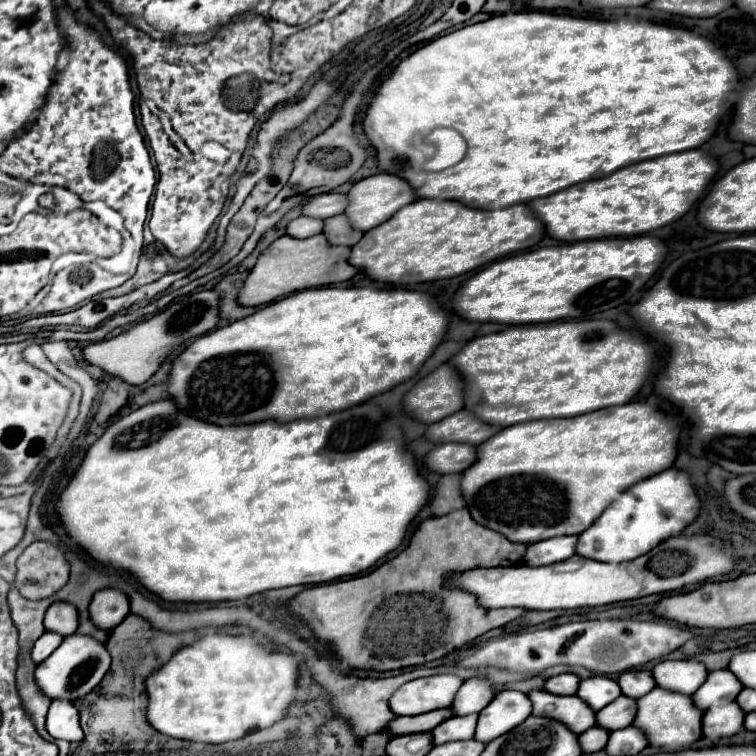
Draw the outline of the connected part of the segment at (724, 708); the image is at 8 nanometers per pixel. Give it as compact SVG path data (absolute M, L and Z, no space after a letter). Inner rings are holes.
M734 700L714 704L702 716L702 732L714 742L730 738L736 732L744 730L744 716L744 710Z

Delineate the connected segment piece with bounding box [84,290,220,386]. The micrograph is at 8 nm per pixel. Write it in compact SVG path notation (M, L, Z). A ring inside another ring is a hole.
M216 290L194 292L184 298L178 298L174 304L170 304L156 316L134 324L120 336L86 346L84 358L88 360L88 364L96 364L104 372L138 386L144 384L184 342L214 330L218 322L220 322L220 292Z

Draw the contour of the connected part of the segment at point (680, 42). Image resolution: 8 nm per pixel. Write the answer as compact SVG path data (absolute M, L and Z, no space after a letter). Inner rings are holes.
M506 12L506 14L494 14L492 18L464 26L456 32L444 34L430 44L418 48L408 58L404 58L396 70L382 82L382 86L376 90L374 100L368 106L368 112L364 116L364 132L368 134L370 142L378 150L378 164L382 172L396 174L400 178L406 178L410 186L416 188L416 194L420 198L442 198L442 200L460 200L466 202L472 208L508 208L518 202L530 202L534 198L542 198L548 194L554 194L558 190L564 190L568 186L574 186L584 180L594 180L600 176L608 176L624 166L630 166L632 162L642 162L650 158L658 158L664 154L684 152L692 148L700 148L706 144L718 128L728 126L732 115L728 111L734 106L730 101L734 97L736 84L740 82L738 68L732 64L732 60L720 50L712 40L704 38L702 34L678 28L678 26L666 26L666 24L654 24L648 20L630 20L630 18L616 18L616 20L596 20L596 18L580 18L580 16L568 16L568 14L552 14L552 12ZM448 126L458 130L466 144L468 152L462 162L456 166L448 166L444 170L424 170L422 164L434 156L434 146L426 144L426 134L430 134L434 128Z

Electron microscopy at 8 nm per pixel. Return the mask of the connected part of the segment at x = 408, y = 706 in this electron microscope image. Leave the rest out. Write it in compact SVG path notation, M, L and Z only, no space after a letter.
M434 674L428 678L410 680L392 694L390 708L398 716L416 716L426 710L434 710L422 706L450 708L460 686L462 678L456 674Z

